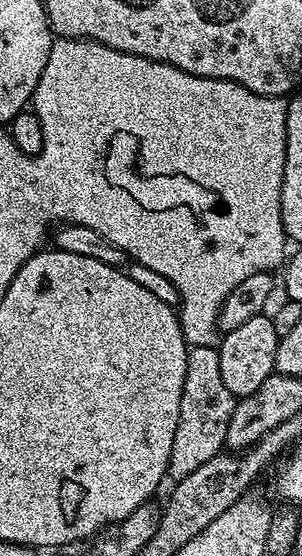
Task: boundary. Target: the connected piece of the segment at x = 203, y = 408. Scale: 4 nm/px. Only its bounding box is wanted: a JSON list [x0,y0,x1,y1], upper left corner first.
[168,346,236,482]

